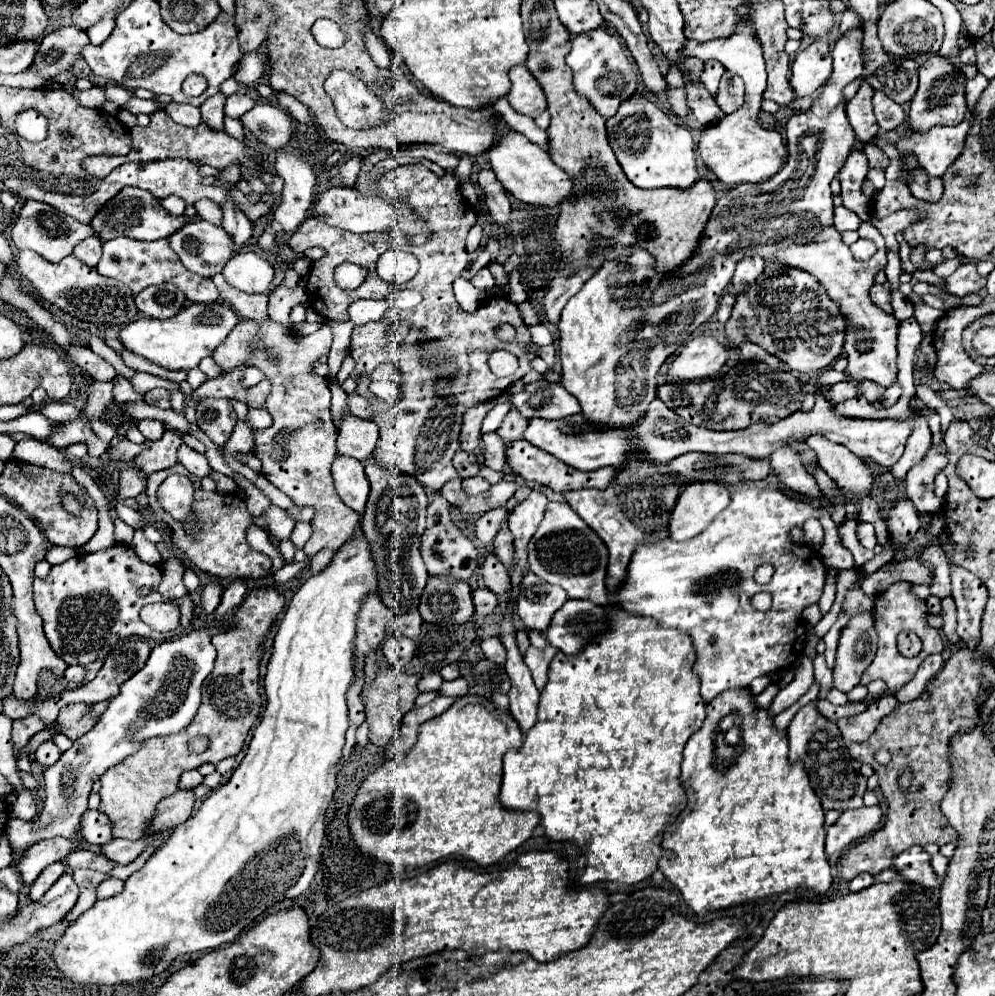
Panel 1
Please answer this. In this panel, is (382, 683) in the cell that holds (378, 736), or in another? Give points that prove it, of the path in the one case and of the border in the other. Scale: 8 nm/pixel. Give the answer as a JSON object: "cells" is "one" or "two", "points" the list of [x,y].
{"cells":"one","points":[[381,730]]}

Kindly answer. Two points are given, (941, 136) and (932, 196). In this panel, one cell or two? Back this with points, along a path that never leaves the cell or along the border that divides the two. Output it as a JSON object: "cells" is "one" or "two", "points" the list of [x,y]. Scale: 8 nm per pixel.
{"cells":"two","points":[[917,167],[923,169],[929,176],[942,177]]}

